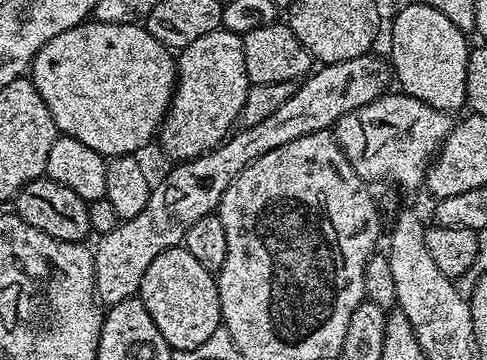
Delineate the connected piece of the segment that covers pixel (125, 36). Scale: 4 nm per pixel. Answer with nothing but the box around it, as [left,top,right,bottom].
[28,19,176,157]

